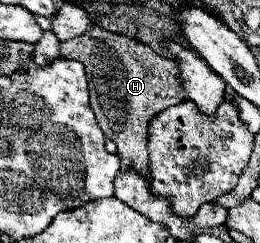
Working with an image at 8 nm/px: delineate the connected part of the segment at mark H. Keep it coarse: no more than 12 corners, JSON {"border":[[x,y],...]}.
{"border":[[93,24],[61,42],[121,170],[149,178],[147,124],[185,100],[175,62]]}

